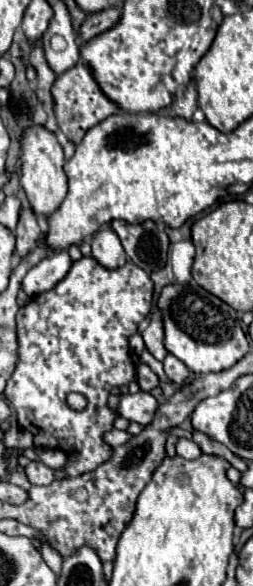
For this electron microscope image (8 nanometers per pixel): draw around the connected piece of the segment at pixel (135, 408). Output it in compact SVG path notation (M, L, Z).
M135 392L135 394L123 394L117 406L119 416L127 418L129 422L137 422L141 426L149 424L153 420L153 414L157 410L157 400L147 392Z

